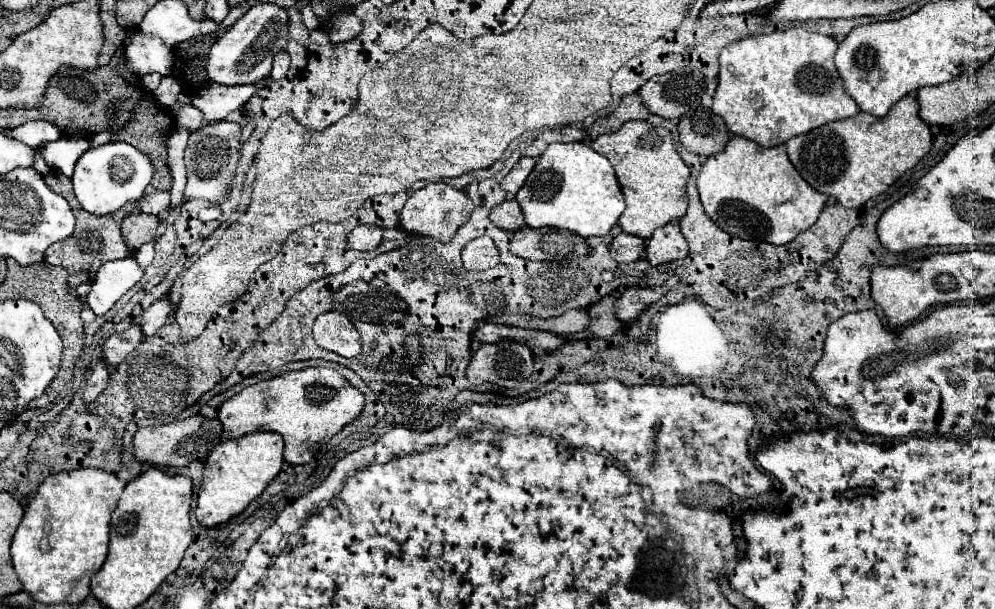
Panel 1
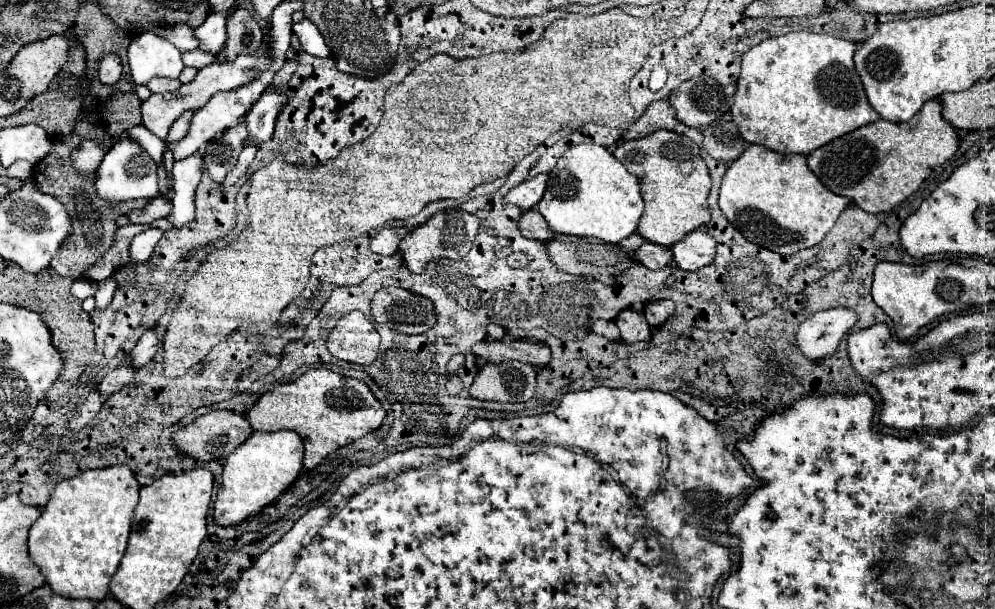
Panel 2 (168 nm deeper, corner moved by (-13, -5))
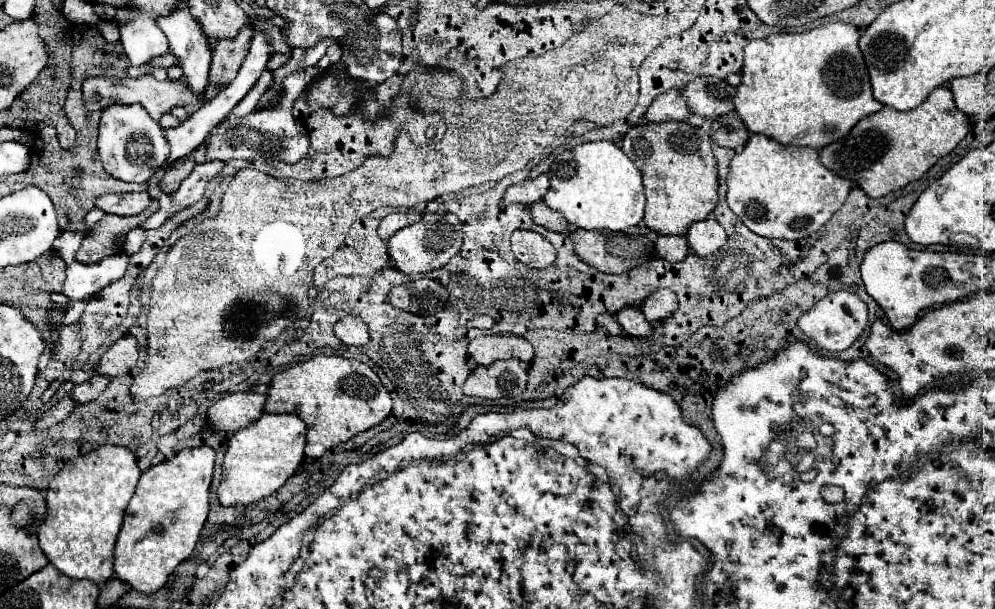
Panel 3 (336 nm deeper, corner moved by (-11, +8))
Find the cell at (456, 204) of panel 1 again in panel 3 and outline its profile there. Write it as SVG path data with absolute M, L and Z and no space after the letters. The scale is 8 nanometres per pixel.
M426 213L422 221L394 233L388 239L388 255L398 271L404 275L412 273L428 273L444 267L462 247L462 225L454 213Z

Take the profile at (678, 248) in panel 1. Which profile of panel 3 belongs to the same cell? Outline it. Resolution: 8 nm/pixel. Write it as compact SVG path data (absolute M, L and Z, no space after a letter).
M706 219L706 221L694 223L688 229L686 239L688 239L688 245L690 245L692 253L696 253L700 257L708 257L726 243L728 235L726 235L724 227L718 221Z

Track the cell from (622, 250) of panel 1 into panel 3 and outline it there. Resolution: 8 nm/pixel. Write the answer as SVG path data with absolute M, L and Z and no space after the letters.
M660 235L656 239L656 251L668 263L680 263L690 253L686 237L676 237L676 235Z

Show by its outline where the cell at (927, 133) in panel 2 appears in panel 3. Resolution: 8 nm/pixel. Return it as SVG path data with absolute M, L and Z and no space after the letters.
M938 87L928 95L928 99L920 107L912 111L902 113L892 107L882 107L878 113L868 115L850 131L848 137L844 137L842 141L836 141L834 145L828 145L828 149L822 149L820 159L838 177L854 181L860 189L864 189L868 197L884 197L886 193L898 191L900 187L920 179L932 165L936 165L938 159L948 155L968 135L970 127L972 127L970 117L956 109L950 89Z

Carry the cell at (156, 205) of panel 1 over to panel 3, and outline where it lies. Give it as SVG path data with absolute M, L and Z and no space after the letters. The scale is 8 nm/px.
M146 191L102 195L94 201L94 205L108 215L138 215L146 209L146 205L150 205L150 195Z

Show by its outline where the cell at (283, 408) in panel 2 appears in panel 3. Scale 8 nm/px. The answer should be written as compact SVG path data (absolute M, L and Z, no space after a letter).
M316 355L274 375L264 409L298 415L308 427L306 455L322 457L328 449L380 425L392 413L392 399L368 365L338 355Z

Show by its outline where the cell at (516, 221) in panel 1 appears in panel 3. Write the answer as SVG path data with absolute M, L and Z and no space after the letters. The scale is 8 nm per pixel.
M540 201L540 203L534 203L534 205L530 207L530 211L532 211L534 221L536 221L538 225L542 225L544 229L556 231L556 233L568 233L568 231L570 231L570 225L568 225L568 221L562 217L562 213L546 207L542 201Z

